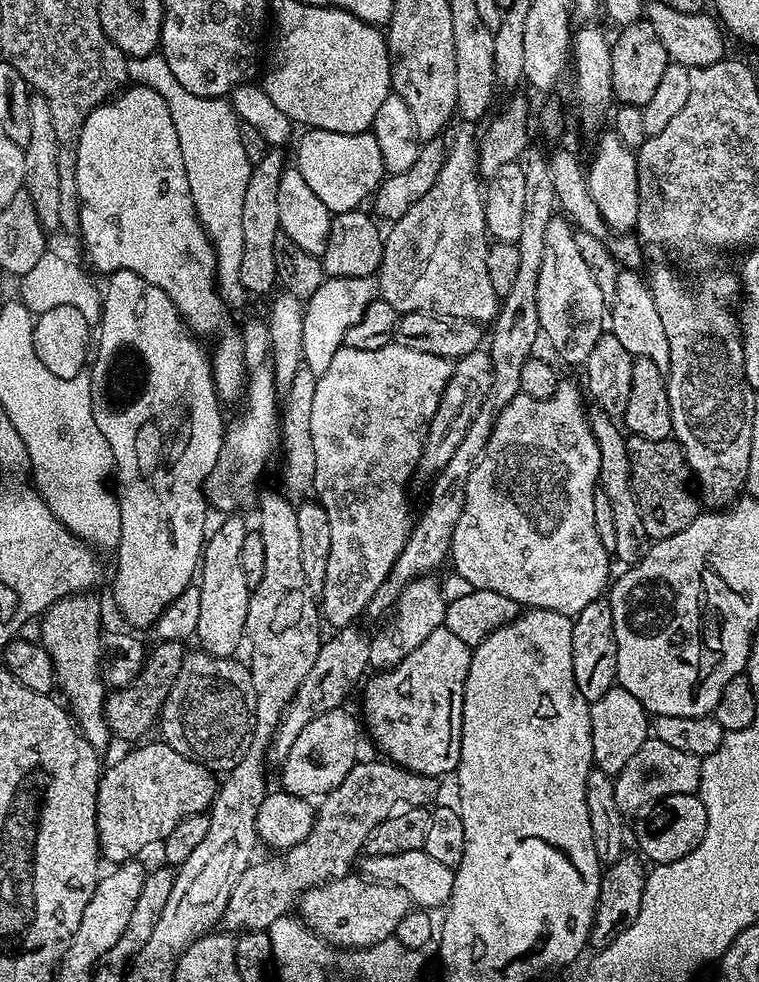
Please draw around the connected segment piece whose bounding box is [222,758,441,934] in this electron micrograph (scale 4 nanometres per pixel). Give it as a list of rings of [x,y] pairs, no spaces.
[[[361,759],[319,801],[316,820],[310,834],[283,853],[284,860],[260,860],[253,862],[238,878],[222,921],[229,933],[263,932],[278,918],[289,915],[304,892],[328,881],[338,881],[353,871],[352,863],[361,859],[364,843],[370,838],[370,830],[388,816],[405,806],[423,808],[431,805],[440,792],[441,781],[434,776],[423,776],[402,768],[387,759]]]

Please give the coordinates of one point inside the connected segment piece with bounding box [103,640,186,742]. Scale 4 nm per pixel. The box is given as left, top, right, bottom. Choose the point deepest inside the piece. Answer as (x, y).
(130, 712)

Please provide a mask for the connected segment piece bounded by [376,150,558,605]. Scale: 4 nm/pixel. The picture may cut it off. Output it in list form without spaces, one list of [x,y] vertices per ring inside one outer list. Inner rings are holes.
[[[535,150],[529,151],[523,157],[522,167],[526,174],[526,203],[522,217],[522,231],[518,233],[518,275],[510,289],[498,304],[495,320],[491,321],[492,341],[486,344],[486,351],[492,363],[492,385],[474,418],[470,422],[470,430],[466,430],[466,438],[462,438],[458,450],[450,457],[450,462],[436,473],[431,481],[432,493],[428,496],[428,505],[424,513],[419,513],[413,523],[386,582],[378,586],[376,600],[379,603],[391,605],[402,594],[402,590],[412,580],[435,573],[440,563],[445,563],[452,545],[454,526],[458,526],[458,518],[462,518],[464,499],[466,498],[466,482],[474,466],[484,453],[486,442],[490,442],[490,434],[500,417],[501,410],[521,395],[520,379],[522,366],[533,355],[532,347],[536,339],[541,339],[540,319],[538,318],[538,274],[542,270],[542,254],[546,254],[546,226],[552,221],[557,211],[556,191],[552,181],[552,166],[547,155],[543,156]]]

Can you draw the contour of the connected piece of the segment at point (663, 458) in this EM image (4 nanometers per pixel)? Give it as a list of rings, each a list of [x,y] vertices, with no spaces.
[[[629,435],[627,441],[632,489],[649,541],[665,540],[674,534],[682,534],[682,530],[686,530],[686,526],[690,526],[690,522],[694,522],[694,518],[702,511],[683,448],[672,438],[655,440]]]

